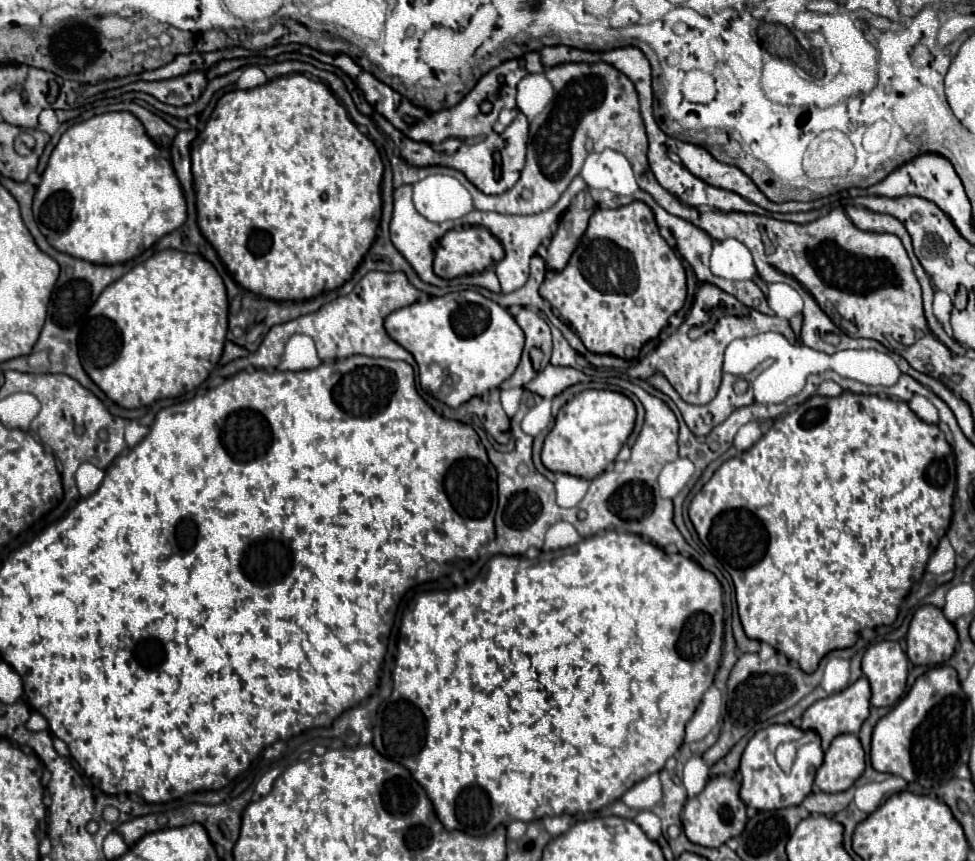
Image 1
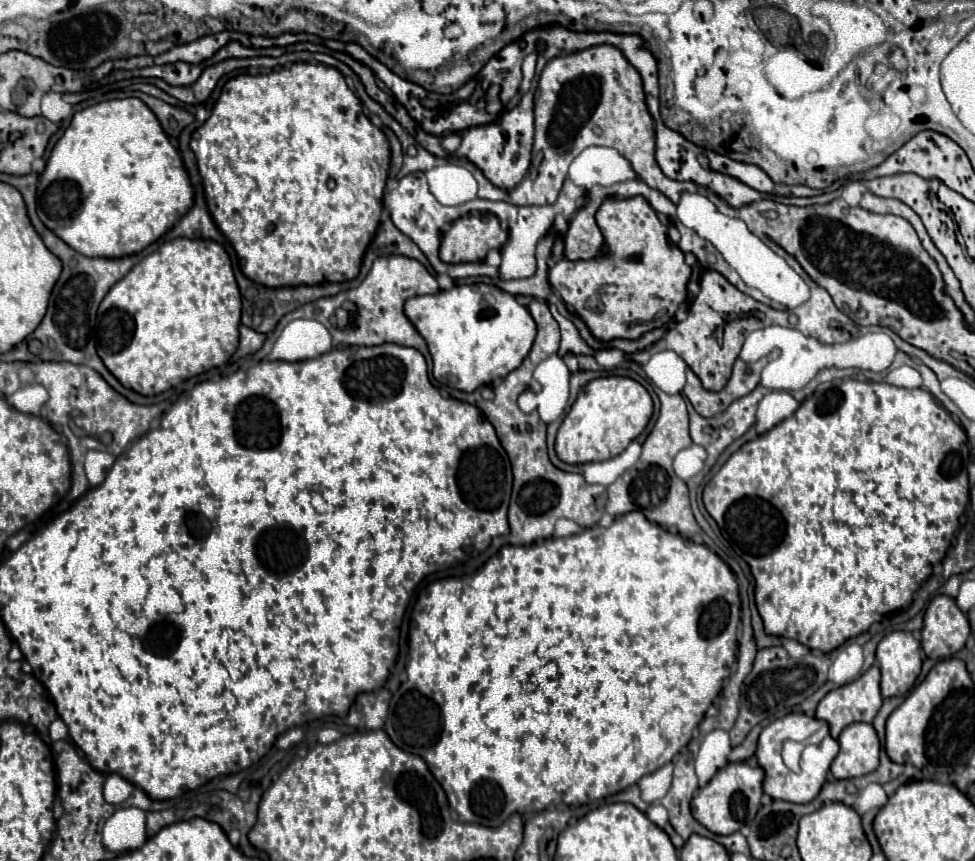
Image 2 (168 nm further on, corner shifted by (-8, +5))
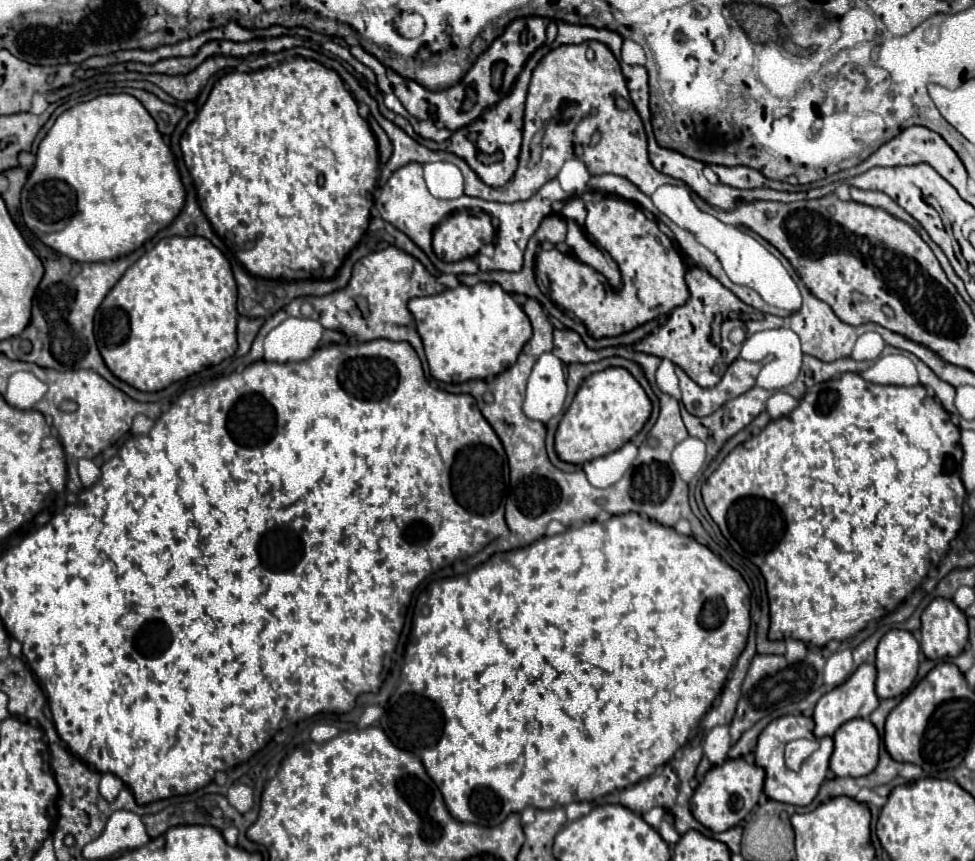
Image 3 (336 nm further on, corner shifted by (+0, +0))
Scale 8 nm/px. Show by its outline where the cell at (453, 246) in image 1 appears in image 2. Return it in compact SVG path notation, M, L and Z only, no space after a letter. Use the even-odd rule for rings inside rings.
M470 213L456 219L442 237L440 259L444 263L484 261L490 249L502 249L508 233L502 231L498 217L490 213Z

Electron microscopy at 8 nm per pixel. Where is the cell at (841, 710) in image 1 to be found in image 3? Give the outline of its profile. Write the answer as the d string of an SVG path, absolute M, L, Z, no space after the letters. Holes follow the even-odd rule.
M862 664L856 668L856 672L838 688L830 690L828 694L824 694L816 708L814 708L814 736L822 738L822 736L832 736L844 722L852 720L852 718L868 718L880 704L880 698L874 692L874 682L876 682L876 668L874 664Z

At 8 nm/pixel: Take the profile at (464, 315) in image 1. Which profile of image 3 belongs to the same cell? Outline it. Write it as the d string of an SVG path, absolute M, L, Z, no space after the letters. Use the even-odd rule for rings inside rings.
M478 282L474 286L460 284L454 290L448 288L434 296L412 298L408 308L414 316L416 328L424 342L430 374L436 380L450 382L450 384L458 384L458 382L466 382L466 380L482 380L486 376L494 376L494 374L508 370L516 362L522 346L532 336L532 326L530 326L526 312L514 302L514 298L508 292L504 292L494 282Z

